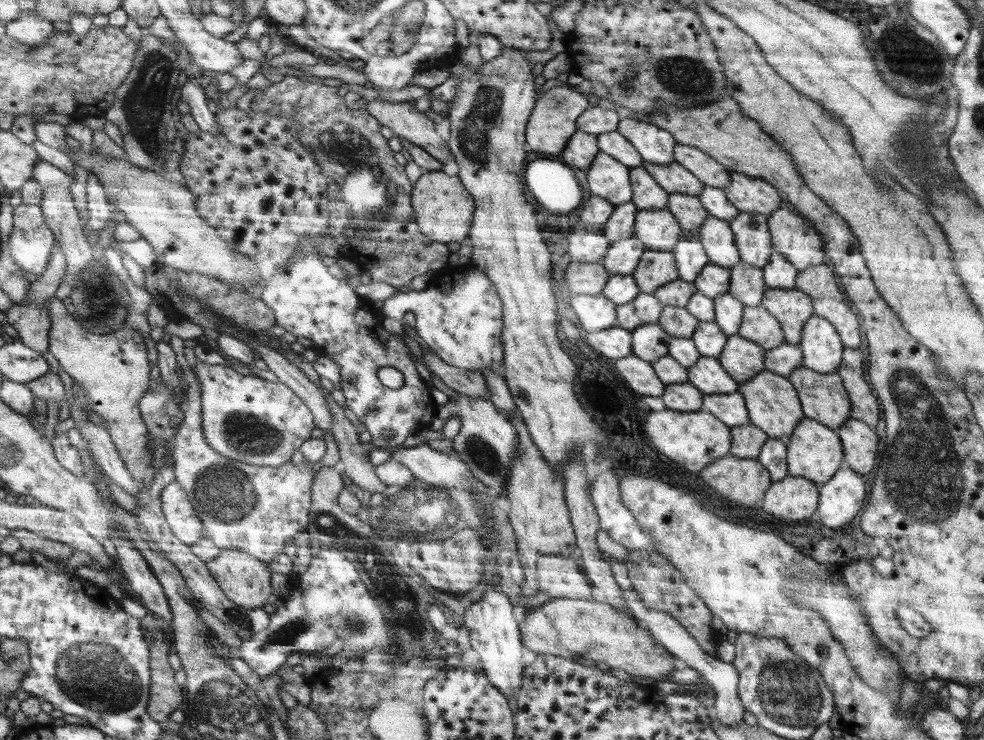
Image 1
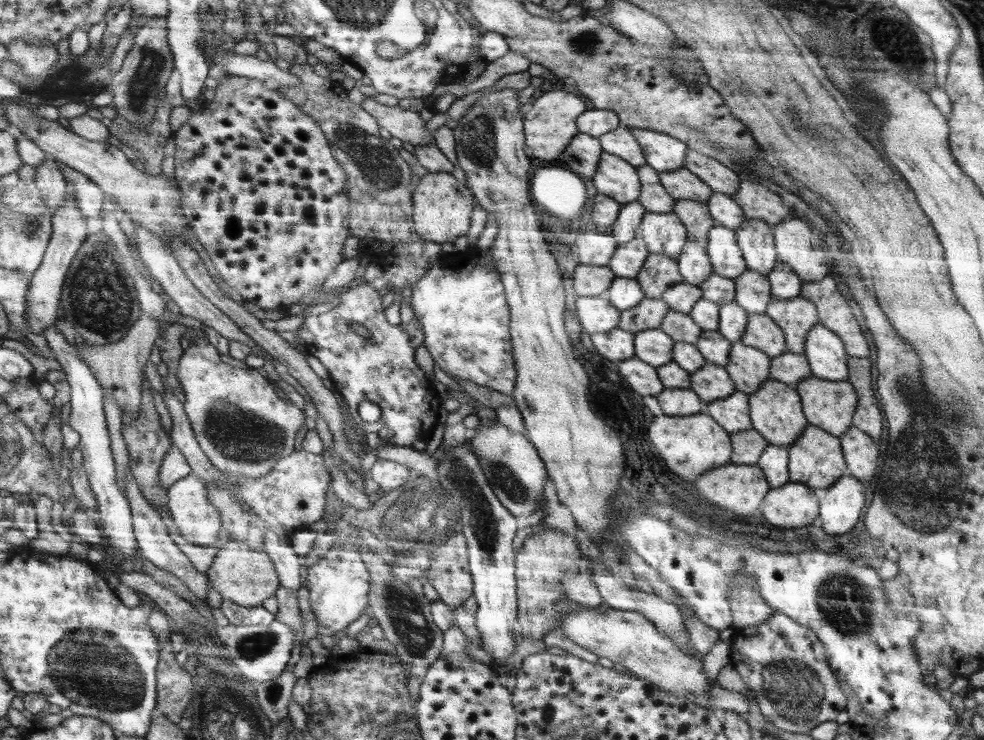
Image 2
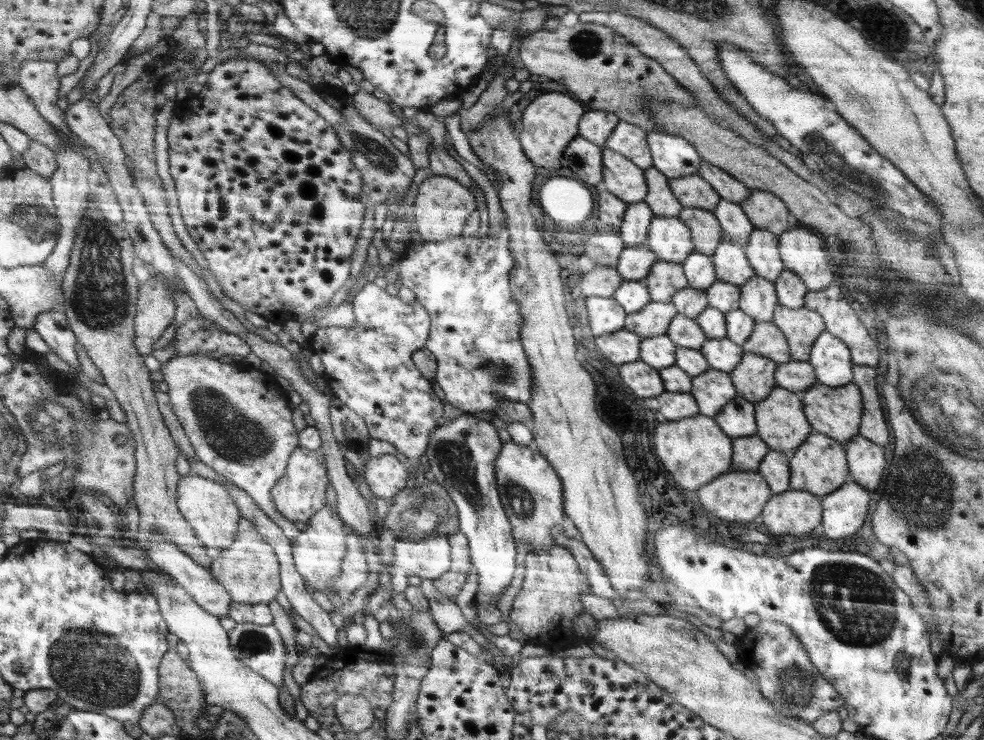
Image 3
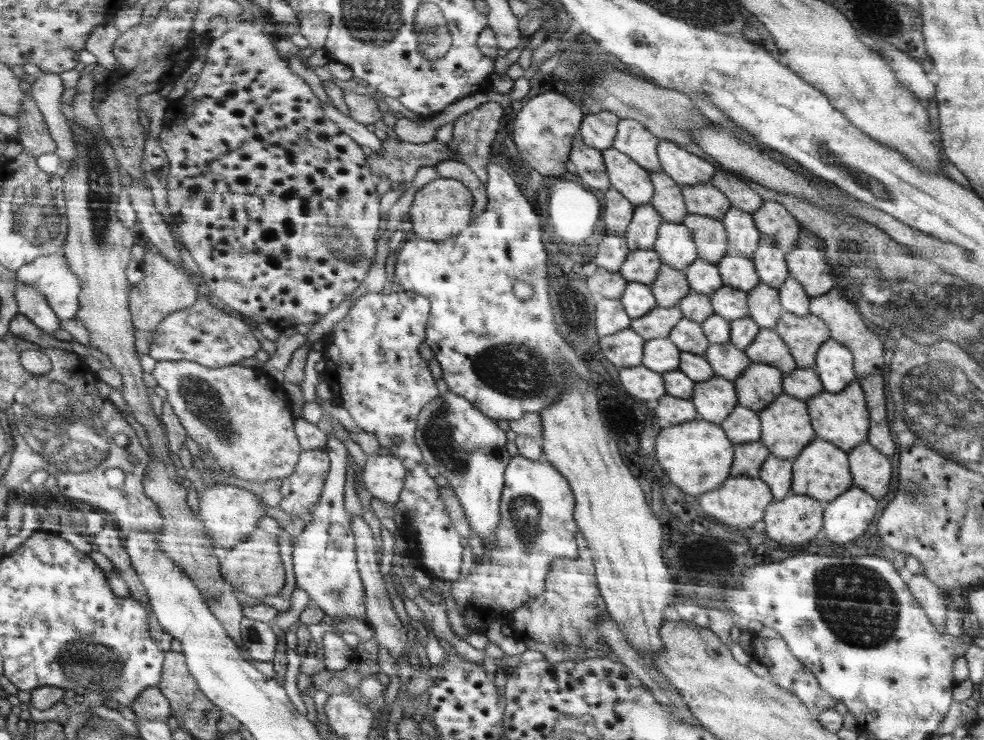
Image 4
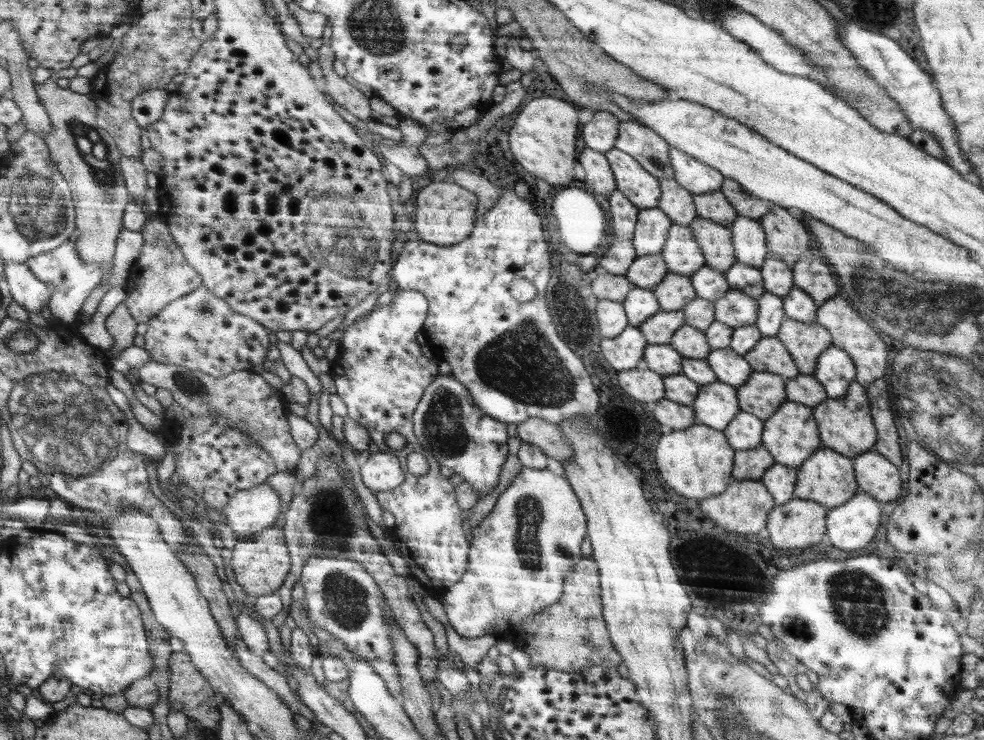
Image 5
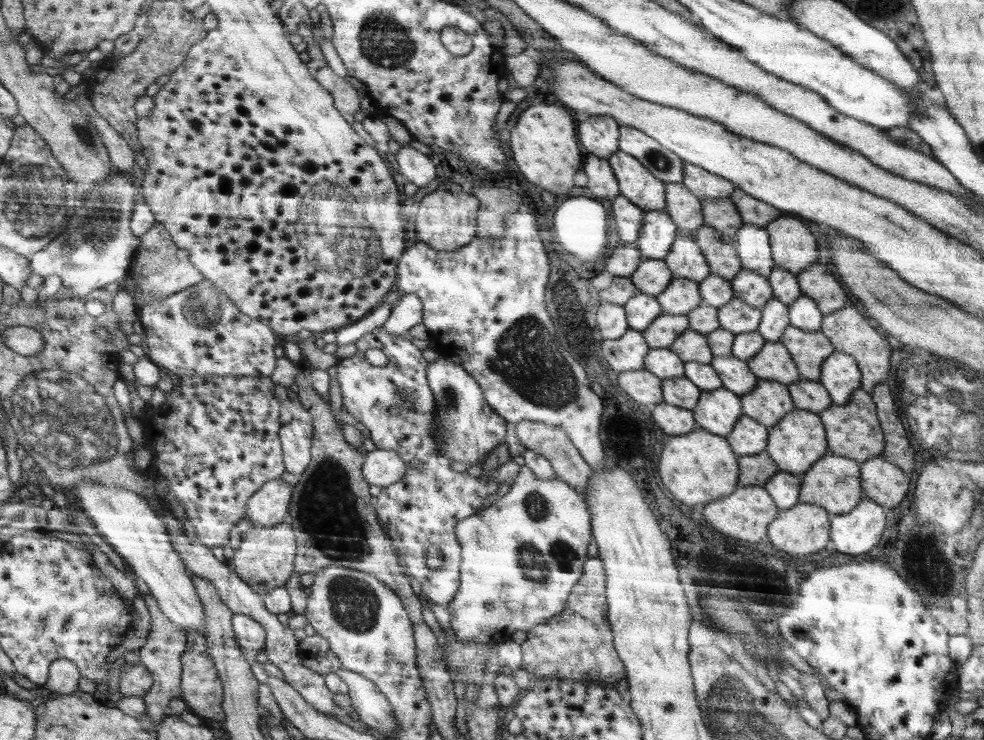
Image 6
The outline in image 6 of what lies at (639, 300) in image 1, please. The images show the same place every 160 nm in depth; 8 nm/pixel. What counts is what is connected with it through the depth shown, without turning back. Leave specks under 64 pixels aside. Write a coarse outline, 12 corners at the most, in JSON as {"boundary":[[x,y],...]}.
{"boundary":[[662,313],[644,330],[650,349],[667,348],[688,329],[686,315]]}

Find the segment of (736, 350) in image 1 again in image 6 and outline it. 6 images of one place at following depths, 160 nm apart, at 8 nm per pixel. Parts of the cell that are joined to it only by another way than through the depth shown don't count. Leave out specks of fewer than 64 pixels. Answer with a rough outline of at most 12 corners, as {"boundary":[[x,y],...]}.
{"boundary":[[758,380],[744,414],[769,429],[796,409],[789,387]]}

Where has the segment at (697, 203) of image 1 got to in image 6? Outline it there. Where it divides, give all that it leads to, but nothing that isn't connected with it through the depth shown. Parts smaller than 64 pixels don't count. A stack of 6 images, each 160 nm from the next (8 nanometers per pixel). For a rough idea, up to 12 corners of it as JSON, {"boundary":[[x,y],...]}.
{"boundary":[[703,225],[695,240],[711,274],[731,282],[743,270],[735,247]]}

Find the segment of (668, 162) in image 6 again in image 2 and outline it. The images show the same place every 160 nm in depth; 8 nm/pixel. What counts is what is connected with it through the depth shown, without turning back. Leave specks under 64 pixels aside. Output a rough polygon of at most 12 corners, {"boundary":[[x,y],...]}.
{"boundary":[[619,126],[598,137],[604,152],[635,167],[644,153],[628,128]]}

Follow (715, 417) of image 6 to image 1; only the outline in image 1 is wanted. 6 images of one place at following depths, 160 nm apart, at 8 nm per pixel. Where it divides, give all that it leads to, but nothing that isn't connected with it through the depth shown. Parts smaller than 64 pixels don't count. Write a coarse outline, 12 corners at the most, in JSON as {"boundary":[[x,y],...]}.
{"boundary":[[701,356],[688,378],[703,394],[730,394],[736,381],[721,361]]}

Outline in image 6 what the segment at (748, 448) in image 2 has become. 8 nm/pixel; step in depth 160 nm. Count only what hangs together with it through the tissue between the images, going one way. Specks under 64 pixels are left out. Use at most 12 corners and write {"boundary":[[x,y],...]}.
{"boundary":[[766,450],[738,458],[740,486],[764,487],[780,471]]}

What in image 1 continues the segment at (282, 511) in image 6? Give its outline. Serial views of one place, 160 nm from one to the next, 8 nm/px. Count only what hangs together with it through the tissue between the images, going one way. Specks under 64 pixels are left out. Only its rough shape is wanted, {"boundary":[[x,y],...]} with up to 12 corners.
{"boundary":[[179,482],[164,487],[161,509],[173,534],[191,546],[203,522]]}

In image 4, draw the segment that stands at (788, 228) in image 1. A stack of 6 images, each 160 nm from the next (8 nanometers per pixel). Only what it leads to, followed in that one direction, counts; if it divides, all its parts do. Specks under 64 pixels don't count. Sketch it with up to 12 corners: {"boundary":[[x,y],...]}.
{"boundary":[[802,238],[785,254],[789,277],[811,298],[832,288],[818,240]]}

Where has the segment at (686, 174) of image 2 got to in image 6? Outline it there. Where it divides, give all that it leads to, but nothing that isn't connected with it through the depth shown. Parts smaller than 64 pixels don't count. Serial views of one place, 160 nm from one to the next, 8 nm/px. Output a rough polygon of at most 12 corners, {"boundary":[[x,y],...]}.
{"boundary":[[729,198],[701,201],[703,224],[734,246],[743,225]]}

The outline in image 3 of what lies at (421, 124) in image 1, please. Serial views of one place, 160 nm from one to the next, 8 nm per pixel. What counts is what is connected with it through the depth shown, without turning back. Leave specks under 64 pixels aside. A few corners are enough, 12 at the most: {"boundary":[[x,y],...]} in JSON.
{"boundary":[[361,88],[350,97],[357,113],[373,125],[403,125],[390,104]]}

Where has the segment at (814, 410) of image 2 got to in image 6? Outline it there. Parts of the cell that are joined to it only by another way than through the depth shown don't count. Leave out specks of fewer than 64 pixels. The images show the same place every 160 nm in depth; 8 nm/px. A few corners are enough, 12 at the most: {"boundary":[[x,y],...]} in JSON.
{"boundary":[[870,393],[822,411],[830,452],[864,464],[885,450]]}

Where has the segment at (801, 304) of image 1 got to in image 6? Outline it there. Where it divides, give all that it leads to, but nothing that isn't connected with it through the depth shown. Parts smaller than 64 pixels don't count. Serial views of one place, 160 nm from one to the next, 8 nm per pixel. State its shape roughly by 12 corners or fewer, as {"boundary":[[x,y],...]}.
{"boundary":[[788,326],[780,338],[803,380],[819,381],[836,350],[821,330]]}

